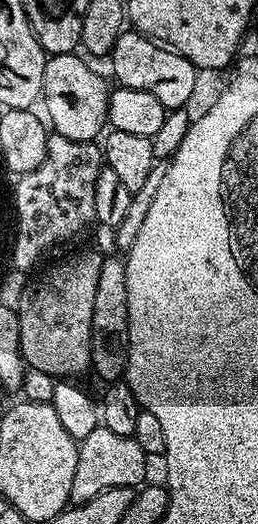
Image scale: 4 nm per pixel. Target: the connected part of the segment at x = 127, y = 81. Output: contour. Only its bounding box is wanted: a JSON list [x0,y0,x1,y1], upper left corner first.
[111,31,197,111]

